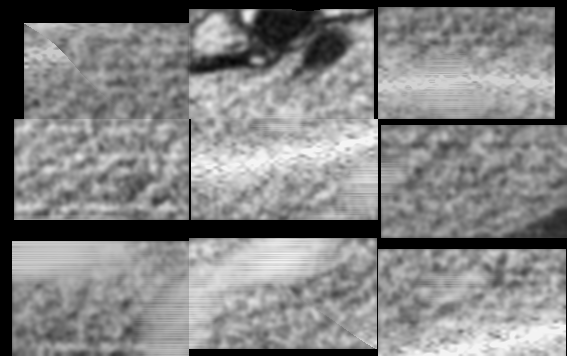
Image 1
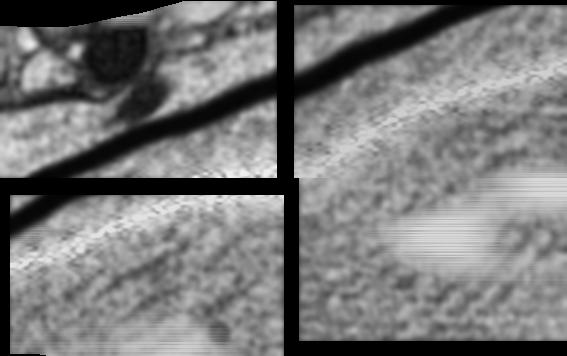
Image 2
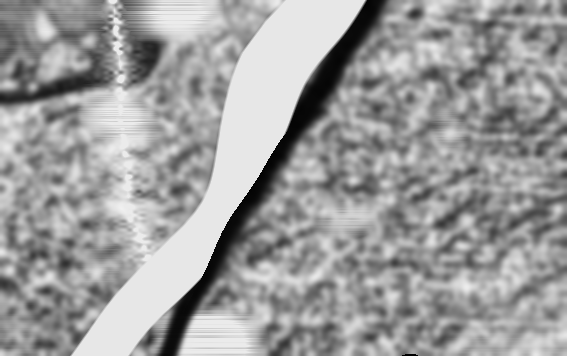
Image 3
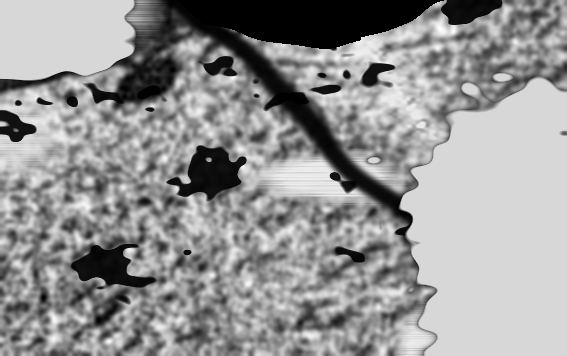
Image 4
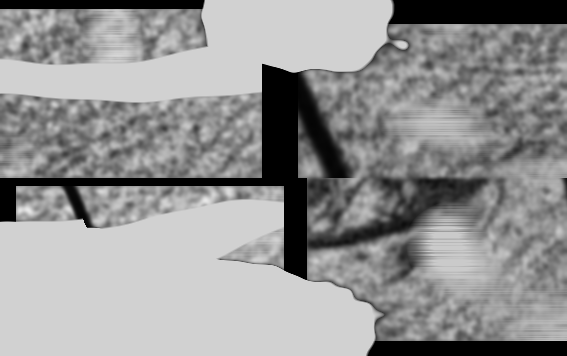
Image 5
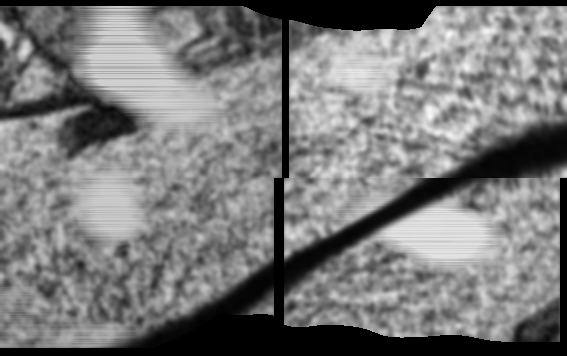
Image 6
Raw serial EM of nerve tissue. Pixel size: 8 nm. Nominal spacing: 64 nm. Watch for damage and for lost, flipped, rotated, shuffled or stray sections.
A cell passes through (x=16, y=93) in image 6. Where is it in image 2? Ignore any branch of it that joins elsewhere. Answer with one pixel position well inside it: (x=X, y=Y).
(x=47, y=71)

